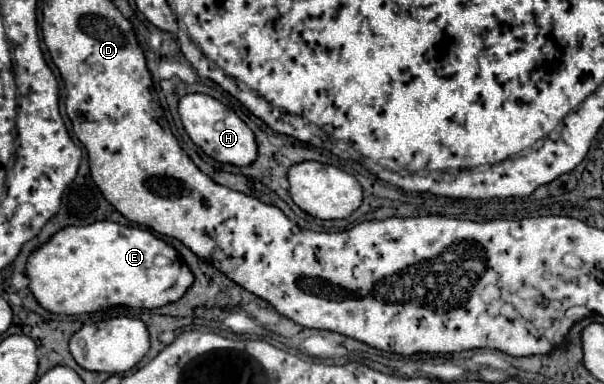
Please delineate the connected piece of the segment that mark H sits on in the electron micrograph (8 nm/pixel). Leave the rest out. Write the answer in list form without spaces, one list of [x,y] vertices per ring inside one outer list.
[[[201,93],[185,95],[179,101],[179,115],[181,115],[181,123],[183,123],[185,131],[189,133],[189,137],[193,139],[193,143],[199,145],[215,161],[231,163],[237,167],[247,167],[257,159],[257,143],[255,143],[253,131],[235,115],[235,111],[231,107],[223,105],[221,101],[217,101],[209,95],[201,95]]]

